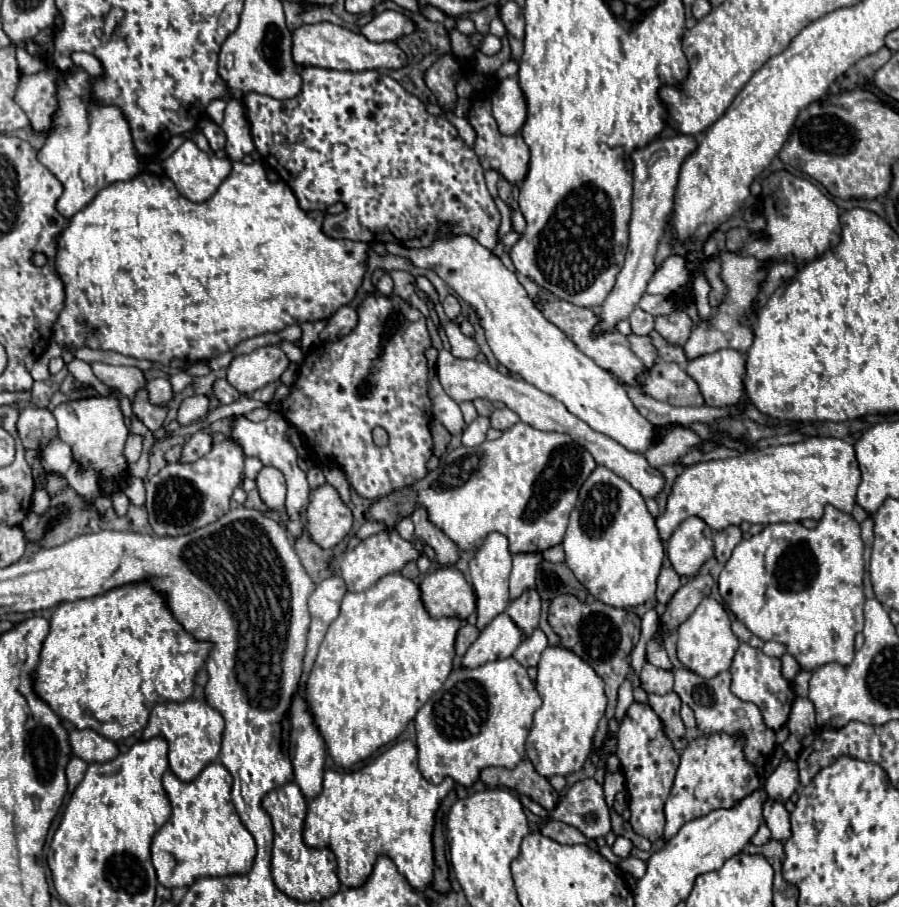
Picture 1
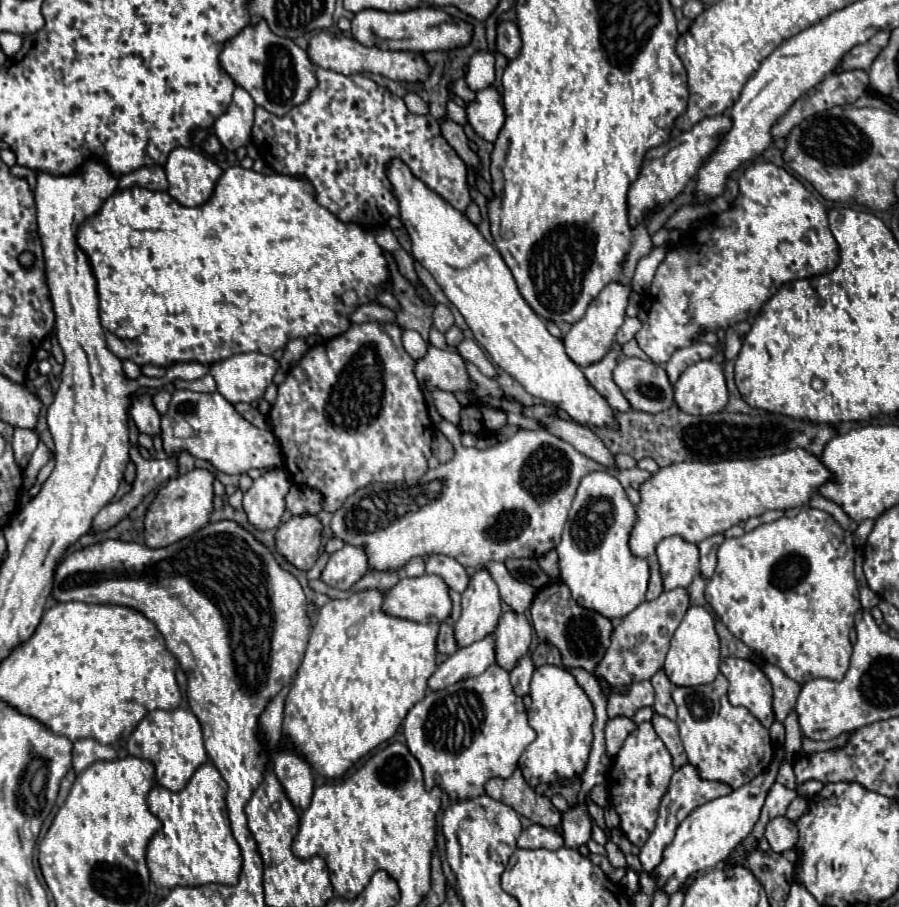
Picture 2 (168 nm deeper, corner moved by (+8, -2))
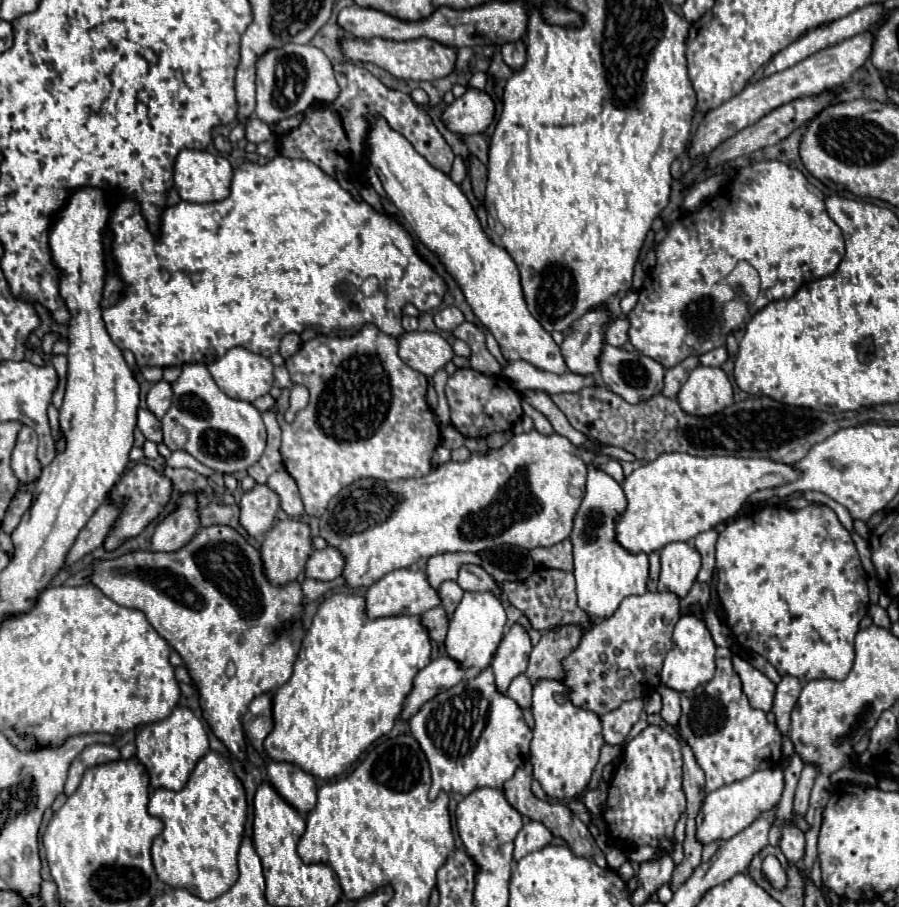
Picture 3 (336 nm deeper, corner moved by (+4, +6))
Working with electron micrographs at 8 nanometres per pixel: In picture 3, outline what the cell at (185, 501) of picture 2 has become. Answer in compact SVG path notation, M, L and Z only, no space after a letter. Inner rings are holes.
M185 495L179 499L179 509L157 525L151 539L151 551L179 551L179 547L191 541L197 529L199 511L195 495Z

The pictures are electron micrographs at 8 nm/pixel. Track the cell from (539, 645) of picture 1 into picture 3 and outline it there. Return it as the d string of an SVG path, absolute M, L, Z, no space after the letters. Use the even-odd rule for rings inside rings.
M519 675L519 677L513 679L513 683L509 685L509 689L507 689L505 695L511 697L511 699L515 699L515 703L521 709L527 709L527 707L531 707L531 691L533 691L533 687L531 687L529 679L525 675Z

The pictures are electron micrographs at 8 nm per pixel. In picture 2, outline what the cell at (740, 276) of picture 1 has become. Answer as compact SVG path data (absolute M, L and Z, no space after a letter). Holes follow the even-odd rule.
M697 341L695 345L683 347L679 351L675 351L675 355L671 355L671 359L667 361L667 375L671 379L671 383L675 383L675 379L691 365L703 359L711 359L715 357L719 351L723 351L723 345L709 345L705 341Z

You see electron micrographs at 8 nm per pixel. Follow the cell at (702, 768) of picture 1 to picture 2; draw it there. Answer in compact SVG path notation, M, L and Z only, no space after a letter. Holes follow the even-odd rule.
M691 763L683 765L681 769L677 769L677 771L673 773L673 777L671 777L671 783L669 783L669 789L667 789L665 797L661 799L657 825L655 825L651 837L647 839L647 843L641 847L639 859L641 859L641 863L643 863L643 869L645 869L647 873L651 873L651 871L659 865L659 861L661 861L661 853L663 853L663 849L671 843L671 839L675 837L675 829L677 829L677 825L679 825L679 823L681 823L681 821L683 821L683 819L685 819L695 807L699 807L699 805L703 805L703 803L707 803L707 801L713 801L713 799L717 799L717 797L729 795L731 791L733 791L733 787L727 785L727 783L705 781L705 779L701 779L697 767L691 765Z

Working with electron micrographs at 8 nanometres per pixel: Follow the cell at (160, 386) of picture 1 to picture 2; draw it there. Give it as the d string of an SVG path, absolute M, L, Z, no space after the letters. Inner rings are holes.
M147 393L137 395L133 399L129 411L131 411L131 417L133 417L133 421L135 421L135 425L141 433L147 433L147 435L155 437L161 431L161 415L153 405L151 395L147 395Z

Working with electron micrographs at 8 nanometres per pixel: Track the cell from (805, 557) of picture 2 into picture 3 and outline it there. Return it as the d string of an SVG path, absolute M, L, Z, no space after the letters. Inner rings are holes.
M765 505L765 507L757 509L753 515L731 519L727 523L725 531L721 531L719 539L717 539L717 595L719 595L725 615L727 615L727 627L735 633L735 639L739 641L739 645L763 655L779 671L781 677L793 675L801 683L809 683L811 679L845 679L847 673L851 671L853 657L855 657L853 639L855 639L855 635L859 631L859 623L867 615L867 607L869 607L867 577L861 567L861 561L851 535L847 533L847 529L841 525L837 515L829 507L807 505L805 509L793 511L783 505Z

